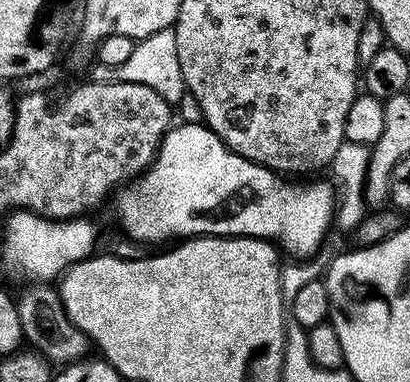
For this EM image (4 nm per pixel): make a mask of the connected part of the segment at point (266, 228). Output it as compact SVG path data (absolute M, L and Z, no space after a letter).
M180 122L163 138L150 167L138 179L126 184L114 199L123 218L123 231L127 234L124 236L143 245L163 243L166 239L182 241L188 237L221 235L274 241L291 257L314 256L327 230L333 227L336 189L330 182L286 183L283 179L286 178L282 174L230 151L202 122Z

